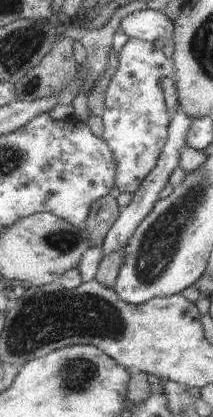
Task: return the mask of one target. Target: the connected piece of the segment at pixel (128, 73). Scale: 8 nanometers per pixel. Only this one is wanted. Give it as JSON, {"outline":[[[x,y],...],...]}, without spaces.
{"outline":[[[130,38],[120,52],[119,73],[112,80],[108,90],[107,110],[103,115],[105,140],[115,151],[119,172],[117,185],[122,192],[135,193],[143,186],[148,175],[159,166],[160,158],[167,149],[172,109],[167,102],[165,87],[168,78],[177,75],[175,60],[152,42]]]}

